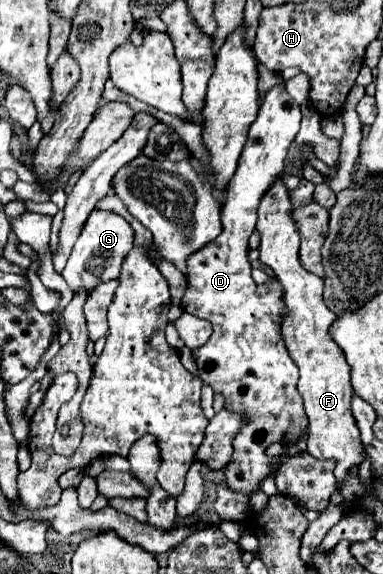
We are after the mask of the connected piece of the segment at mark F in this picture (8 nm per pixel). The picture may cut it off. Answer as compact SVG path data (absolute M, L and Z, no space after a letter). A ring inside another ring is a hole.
M278 179L272 185L272 189L262 197L258 209L256 231L260 231L262 235L258 251L260 251L260 261L272 267L276 279L282 283L284 303L290 309L288 317L284 317L282 323L282 335L290 357L300 369L298 391L304 399L306 415L310 421L306 451L314 459L334 459L336 461L334 477L338 479L338 485L342 485L342 481L346 481L346 477L350 475L350 469L360 467L360 463L366 459L366 451L350 409L350 399L352 399L350 367L346 363L342 349L334 343L328 331L330 325L336 321L336 315L324 305L322 299L324 281L300 265L298 259L300 235L290 211L292 211L292 203L288 199L288 189Z

